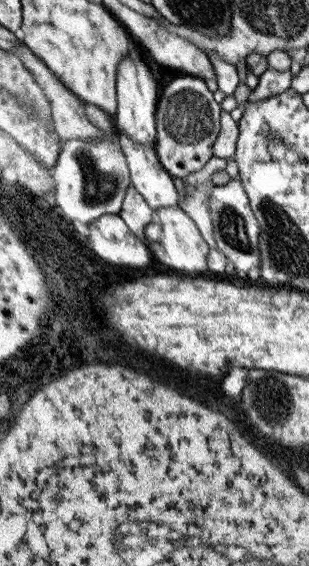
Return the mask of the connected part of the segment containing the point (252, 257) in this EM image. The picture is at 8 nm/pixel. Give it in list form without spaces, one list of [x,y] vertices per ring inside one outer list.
[[[239,178],[223,186],[214,185],[209,195],[209,208],[213,221],[213,236],[217,248],[229,259],[230,268],[241,274],[256,274],[260,267],[260,224],[251,210],[245,187]]]

